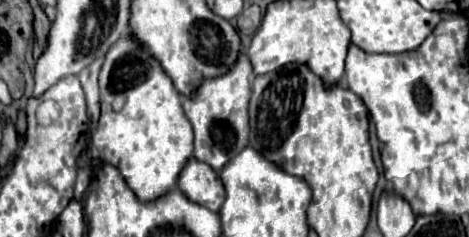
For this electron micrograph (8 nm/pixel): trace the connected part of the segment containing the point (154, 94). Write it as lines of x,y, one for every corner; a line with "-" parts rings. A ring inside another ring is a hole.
128,32
124,34
106,54
104,64
100,68
98,76
100,86
100,120
98,128
92,134
92,148
96,148
96,154
102,162
116,166
122,176
126,178
128,186
134,190
134,194
140,200
156,200
158,196
166,194
176,186
178,174
192,156
192,124
184,116
182,110
182,96
176,92
170,76
160,68
160,62
-
122,98
122,108
114,108
114,100

